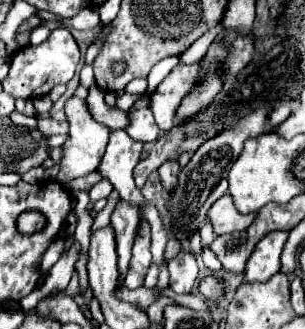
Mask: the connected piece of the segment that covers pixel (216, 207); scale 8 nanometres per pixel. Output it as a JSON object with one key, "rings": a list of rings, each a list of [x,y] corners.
{"rings":[[[225,193],[219,201],[213,203],[213,207],[209,209],[209,219],[211,225],[215,229],[217,235],[223,233],[235,233],[235,231],[243,231],[245,227],[251,225],[251,221],[257,217],[257,213],[249,213],[249,215],[241,215],[235,205],[233,205],[233,197],[229,193]]]}

